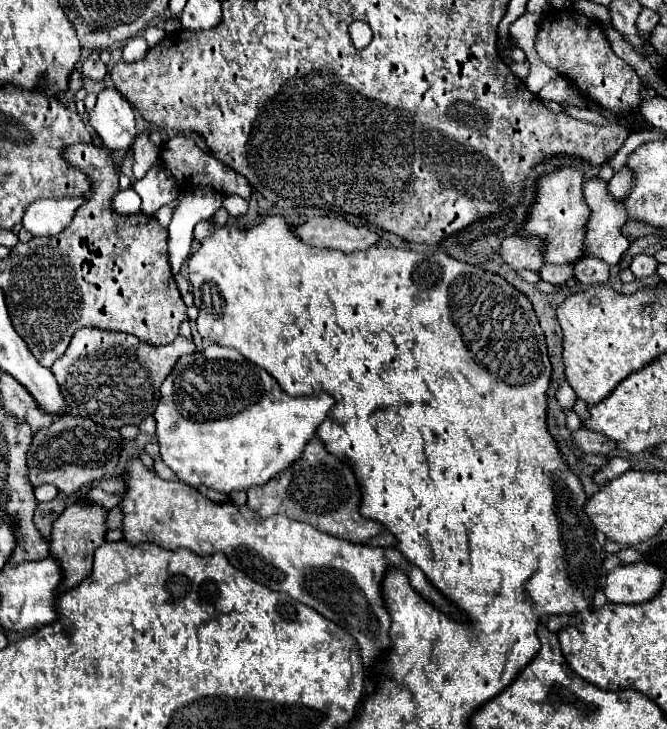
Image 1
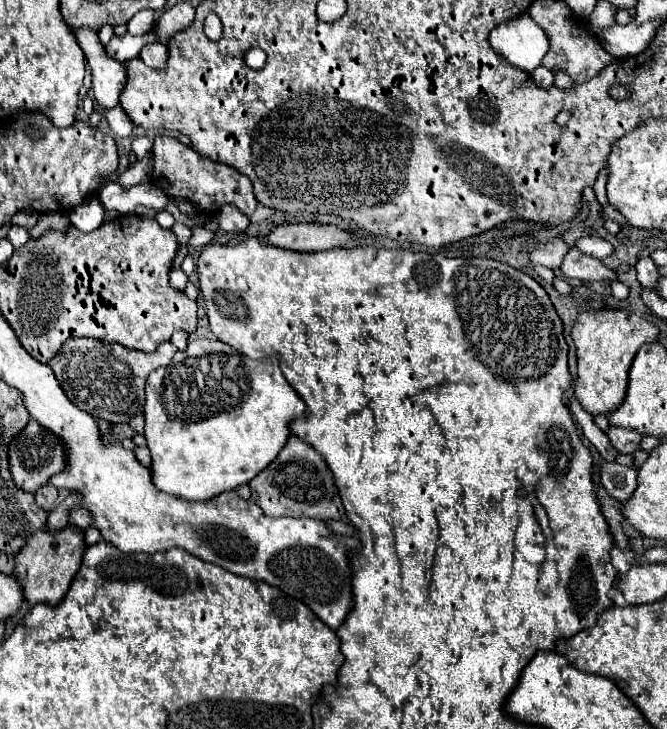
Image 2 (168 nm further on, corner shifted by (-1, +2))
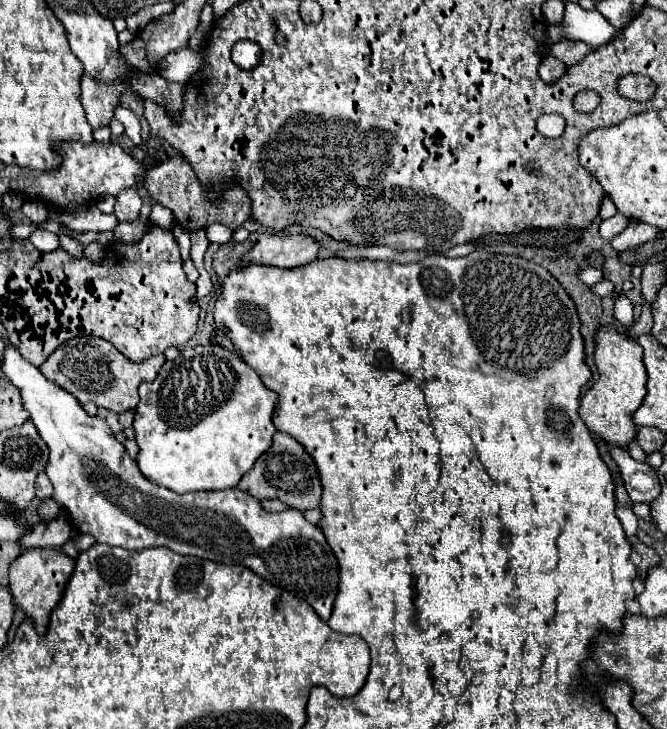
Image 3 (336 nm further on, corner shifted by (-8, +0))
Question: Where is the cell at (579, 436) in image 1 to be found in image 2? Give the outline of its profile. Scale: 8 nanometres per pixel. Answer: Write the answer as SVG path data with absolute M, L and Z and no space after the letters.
M609 427L607 437L613 443L613 447L617 447L619 453L635 453L639 441L643 439L637 431L621 429L621 427Z

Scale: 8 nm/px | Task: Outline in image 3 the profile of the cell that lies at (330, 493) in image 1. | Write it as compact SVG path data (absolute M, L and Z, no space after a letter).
M286 433L274 435L272 447L268 449L268 453L262 453L256 459L256 465L240 479L238 489L250 493L256 499L280 499L288 507L294 507L300 511L310 509L310 507L318 507L320 493L322 493L318 471L316 471L312 457L304 451L302 445L298 445L296 439L292 439Z

